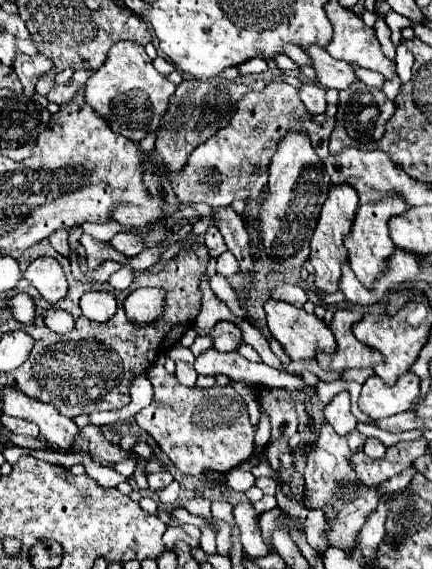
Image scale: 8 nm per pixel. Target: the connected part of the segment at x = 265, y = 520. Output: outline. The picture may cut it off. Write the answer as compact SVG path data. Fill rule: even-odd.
M272 509L272 511L266 511L266 513L262 513L260 515L260 529L262 529L262 537L264 537L264 541L266 543L270 543L270 551L274 553L274 547L272 547L272 531L276 529L276 527L282 527L282 529L286 529L288 531L288 527L284 527L284 525L280 525L276 519L278 519L278 515L280 515L280 509Z

